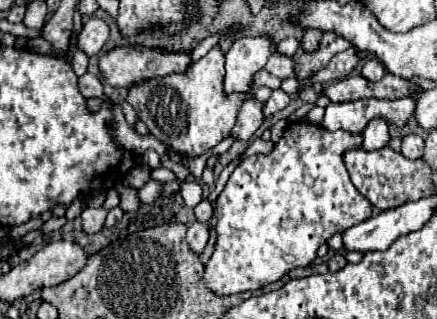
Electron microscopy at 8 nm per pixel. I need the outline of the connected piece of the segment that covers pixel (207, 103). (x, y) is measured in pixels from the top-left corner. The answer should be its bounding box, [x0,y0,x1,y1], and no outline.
[127,45,281,155]

